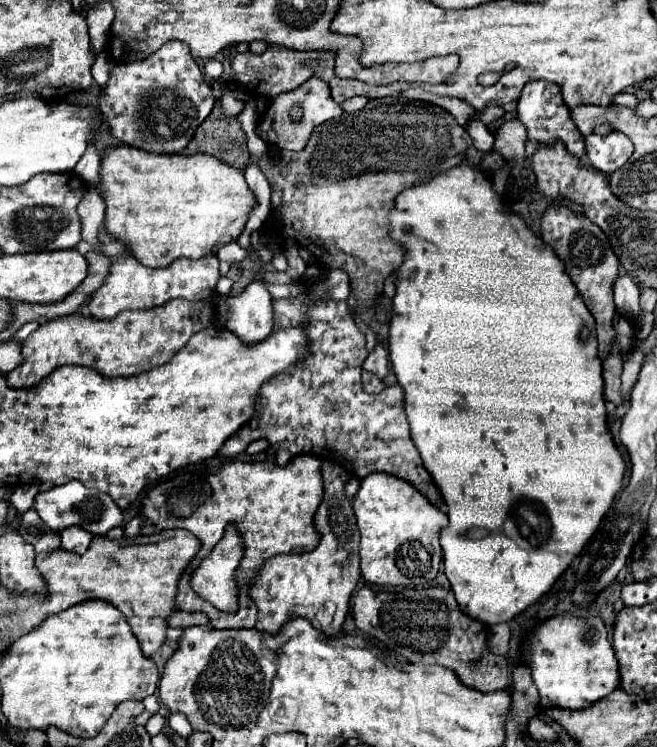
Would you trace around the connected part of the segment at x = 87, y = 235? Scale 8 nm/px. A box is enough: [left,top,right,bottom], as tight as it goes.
[79,188,105,246]

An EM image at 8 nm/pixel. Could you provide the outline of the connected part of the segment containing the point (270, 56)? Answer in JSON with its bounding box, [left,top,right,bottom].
[233,46,377,102]

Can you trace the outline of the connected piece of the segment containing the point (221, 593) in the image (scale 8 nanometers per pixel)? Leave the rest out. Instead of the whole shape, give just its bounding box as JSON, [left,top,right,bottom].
[193,522,245,612]

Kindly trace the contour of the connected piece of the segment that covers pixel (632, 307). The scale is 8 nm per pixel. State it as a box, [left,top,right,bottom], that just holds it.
[613,276,641,320]

